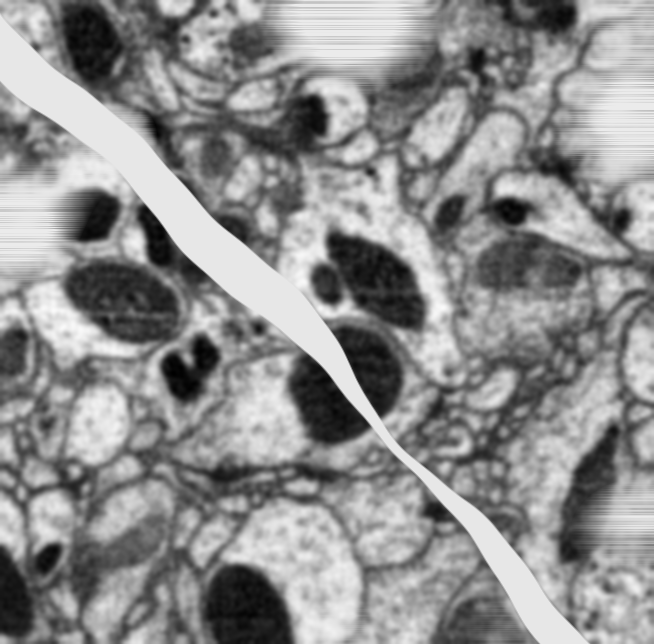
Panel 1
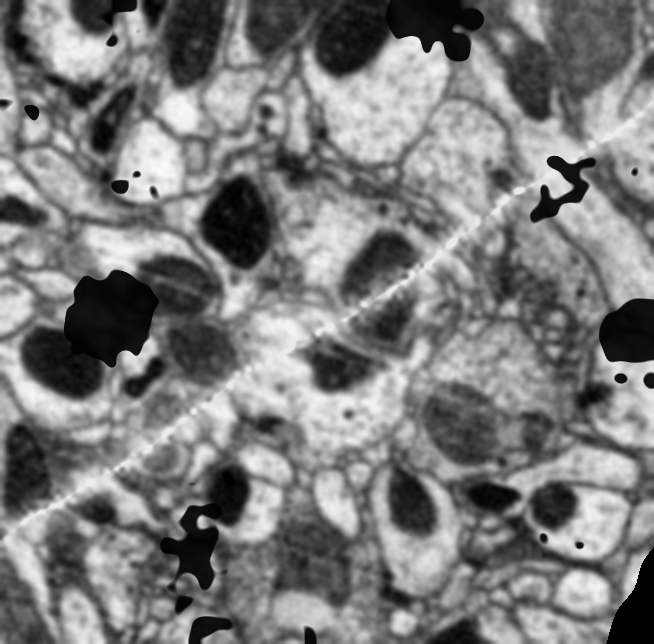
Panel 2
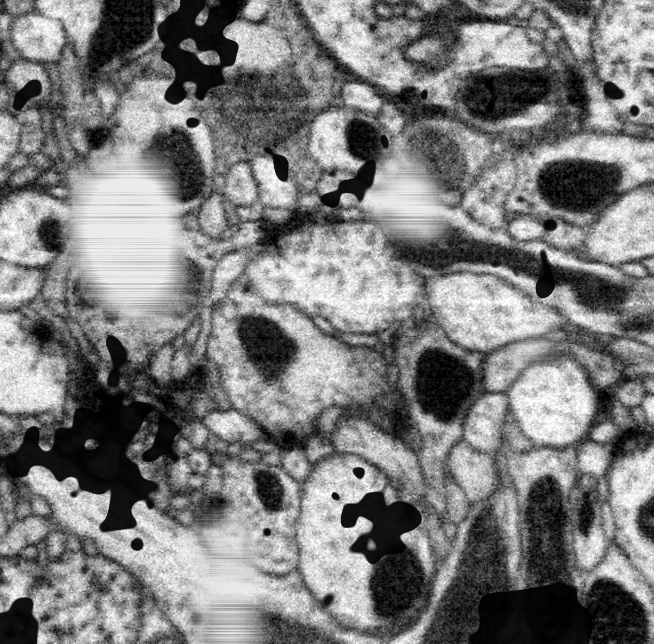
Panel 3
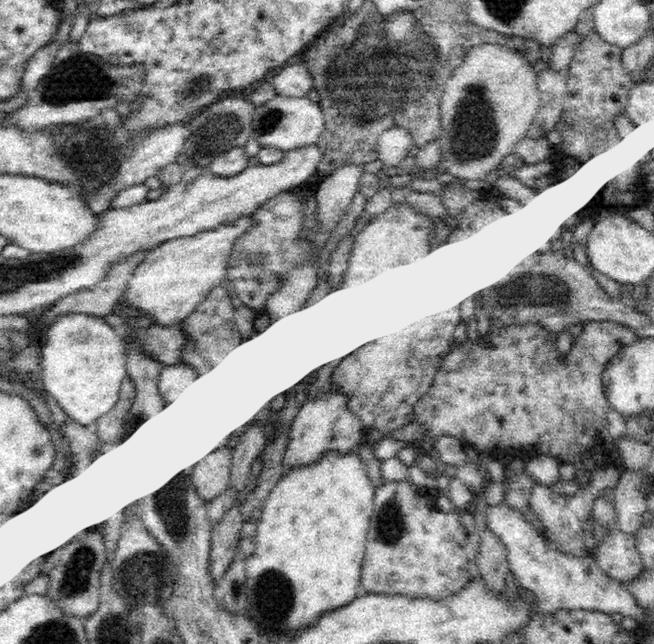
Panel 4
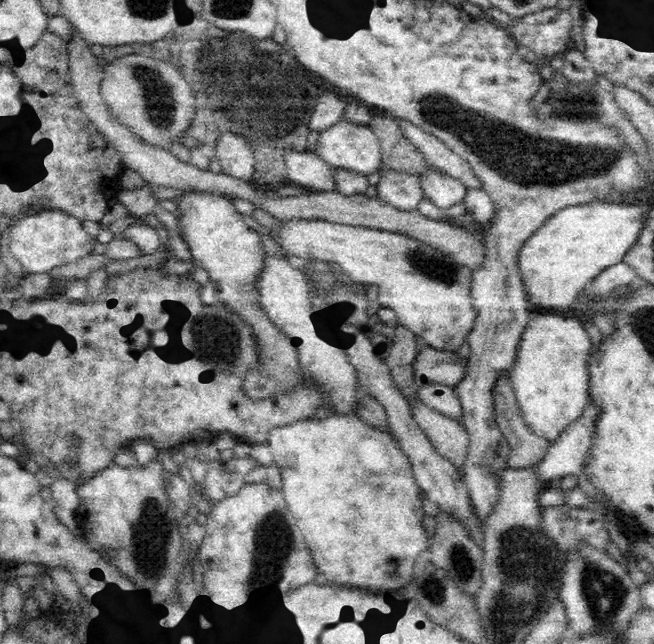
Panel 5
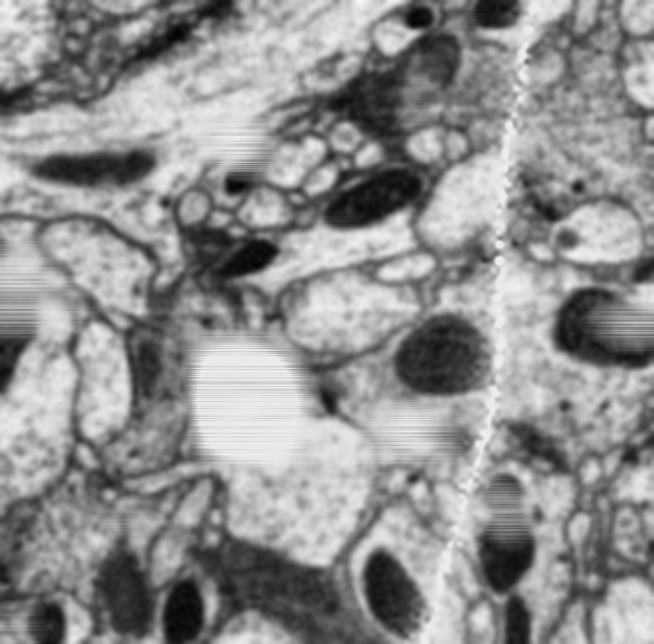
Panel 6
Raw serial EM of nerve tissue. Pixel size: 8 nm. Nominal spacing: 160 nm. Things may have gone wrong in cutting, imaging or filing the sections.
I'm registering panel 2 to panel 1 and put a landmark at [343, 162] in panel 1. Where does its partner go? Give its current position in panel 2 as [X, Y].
[276, 470]

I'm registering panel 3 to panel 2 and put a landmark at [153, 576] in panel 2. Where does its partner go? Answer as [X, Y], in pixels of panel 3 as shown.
[404, 33]

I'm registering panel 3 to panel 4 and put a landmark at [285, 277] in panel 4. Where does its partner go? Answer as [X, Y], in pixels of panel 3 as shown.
[347, 307]

